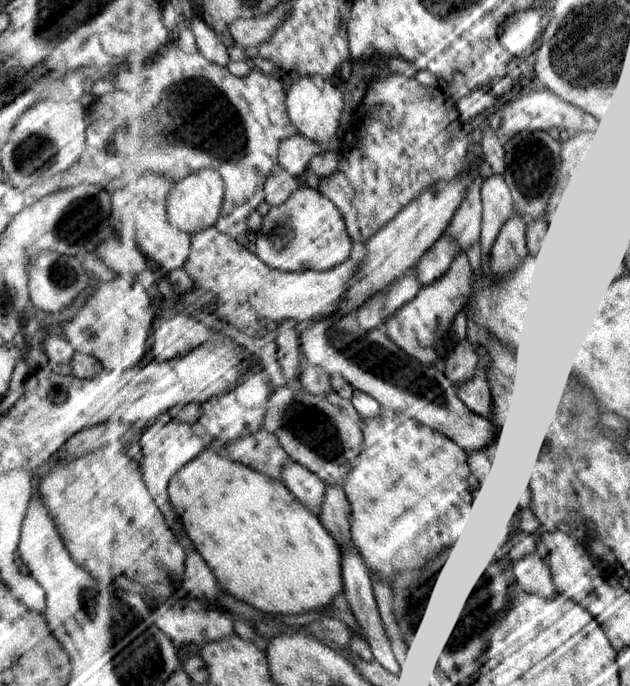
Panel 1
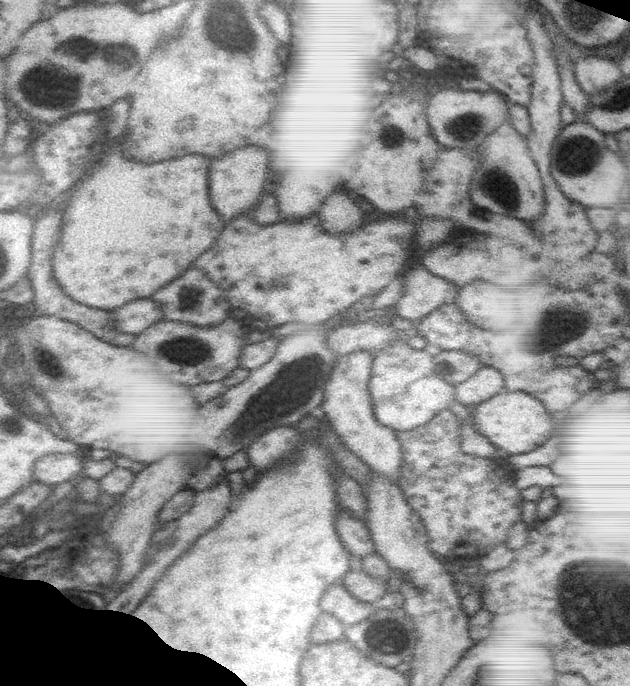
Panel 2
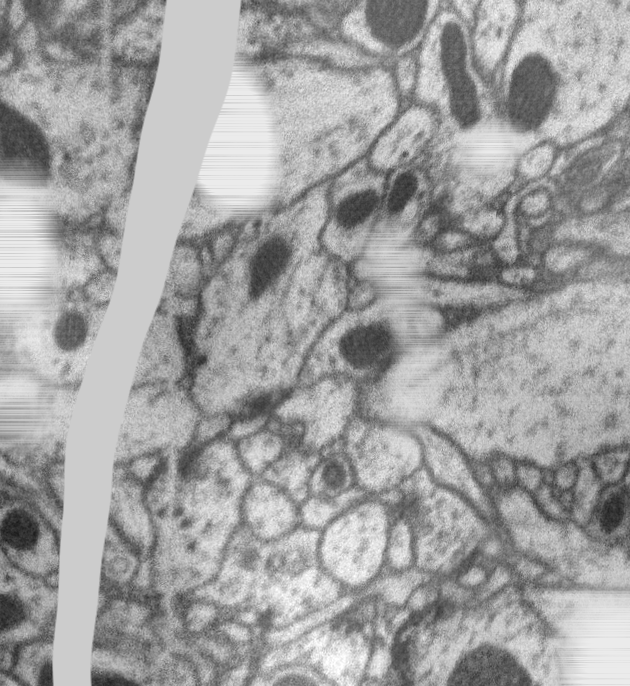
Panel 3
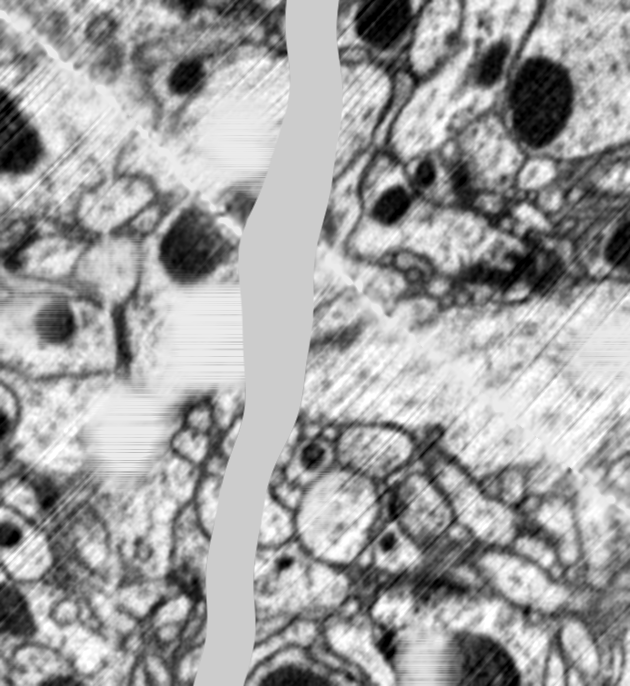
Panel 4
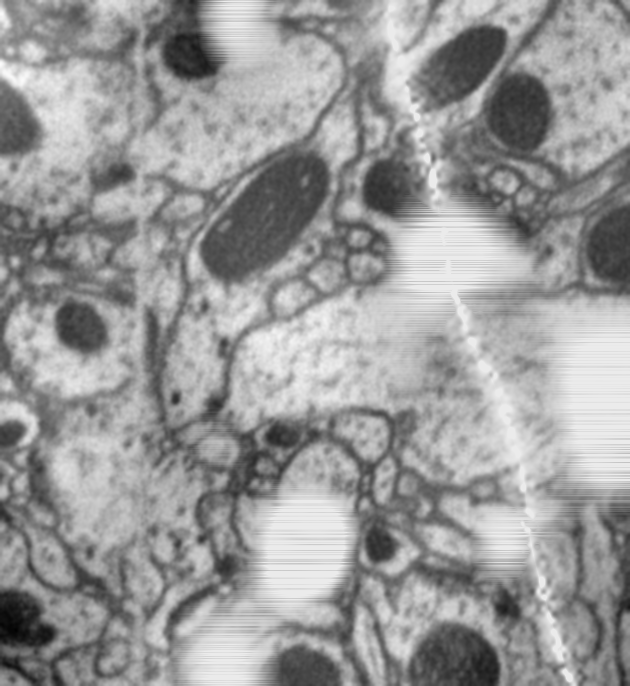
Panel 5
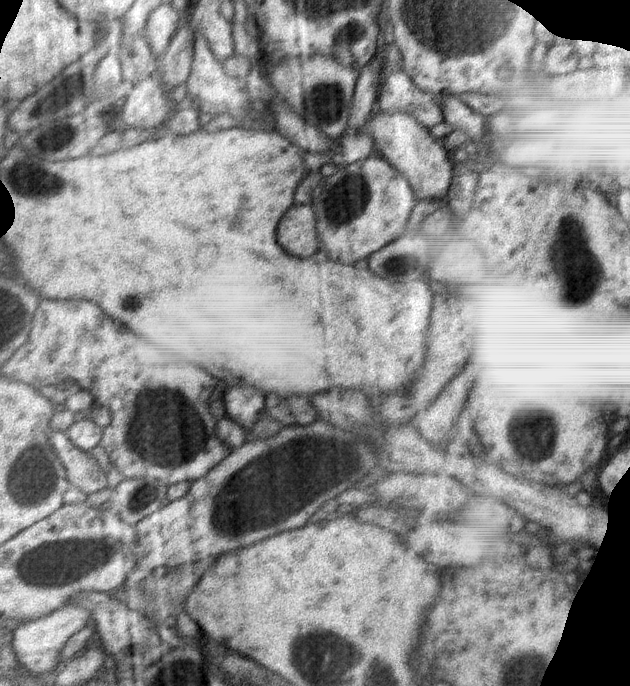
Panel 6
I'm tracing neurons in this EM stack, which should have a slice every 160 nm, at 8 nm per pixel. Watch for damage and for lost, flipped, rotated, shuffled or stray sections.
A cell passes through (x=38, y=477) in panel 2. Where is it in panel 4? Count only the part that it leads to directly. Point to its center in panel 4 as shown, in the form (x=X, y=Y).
(x=536, y=172)

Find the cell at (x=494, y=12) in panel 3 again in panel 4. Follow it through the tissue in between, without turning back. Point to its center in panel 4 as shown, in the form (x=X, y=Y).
(x=494, y=17)

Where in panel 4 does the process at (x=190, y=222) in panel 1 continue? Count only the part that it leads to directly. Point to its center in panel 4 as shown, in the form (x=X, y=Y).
(x=267, y=523)

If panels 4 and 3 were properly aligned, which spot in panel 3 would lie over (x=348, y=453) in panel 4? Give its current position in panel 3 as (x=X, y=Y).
(x=374, y=462)

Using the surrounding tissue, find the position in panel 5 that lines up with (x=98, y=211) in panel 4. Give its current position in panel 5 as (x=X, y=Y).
(x=131, y=209)

